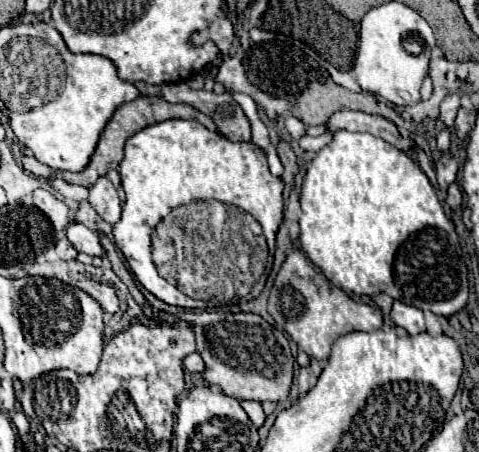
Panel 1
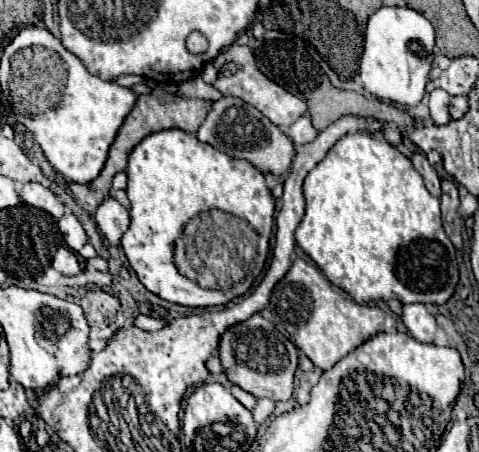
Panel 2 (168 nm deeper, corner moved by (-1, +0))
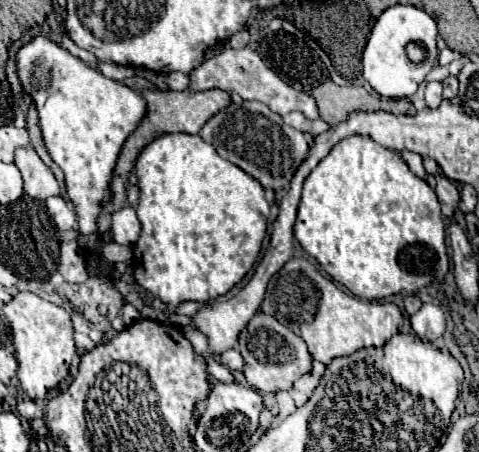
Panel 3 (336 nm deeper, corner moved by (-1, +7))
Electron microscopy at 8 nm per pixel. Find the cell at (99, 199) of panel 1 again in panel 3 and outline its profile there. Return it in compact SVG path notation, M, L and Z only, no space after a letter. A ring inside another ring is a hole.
M124 206L124 208L116 210L112 214L110 230L112 230L114 242L124 244L124 246L134 246L136 240L138 240L138 234L140 234L140 222L136 218L134 208L132 206Z

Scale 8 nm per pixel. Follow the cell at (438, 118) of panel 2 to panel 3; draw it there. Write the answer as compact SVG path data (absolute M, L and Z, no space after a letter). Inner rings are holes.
M428 82L426 86L426 104L430 108L438 108L442 102L442 84L440 82Z

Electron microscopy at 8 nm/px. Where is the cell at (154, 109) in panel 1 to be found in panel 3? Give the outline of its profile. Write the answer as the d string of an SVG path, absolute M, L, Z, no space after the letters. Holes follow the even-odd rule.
M144 90L142 92L146 104L148 104L148 112L142 118L142 122L138 124L138 128L126 138L118 162L114 166L112 172L112 182L110 182L110 192L112 198L108 202L102 202L102 210L98 216L98 234L102 236L104 242L112 240L110 234L110 214L116 208L128 206L126 202L126 178L134 168L134 162L140 154L140 150L152 142L156 136L162 136L164 132L186 132L186 134L198 134L198 130L208 122L208 118L212 118L216 112L220 112L220 108L226 108L230 104L230 96L224 90L204 90L204 92L196 92L196 90L184 90L184 92L174 92L174 90Z

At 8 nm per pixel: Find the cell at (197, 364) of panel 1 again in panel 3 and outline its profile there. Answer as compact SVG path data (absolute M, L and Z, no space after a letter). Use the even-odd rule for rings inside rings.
M226 350L226 352L222 352L222 354L220 354L220 362L222 362L224 366L228 366L232 372L234 372L234 370L240 372L242 366L244 366L242 356L240 356L238 350Z

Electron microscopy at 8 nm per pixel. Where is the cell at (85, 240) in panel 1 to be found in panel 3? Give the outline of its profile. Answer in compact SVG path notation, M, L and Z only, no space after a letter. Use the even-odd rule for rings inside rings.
M54 196L54 198L48 198L46 200L46 208L52 216L52 220L56 222L56 226L64 232L68 230L74 230L78 226L78 218L76 218L76 212L66 204L66 200L62 196Z

